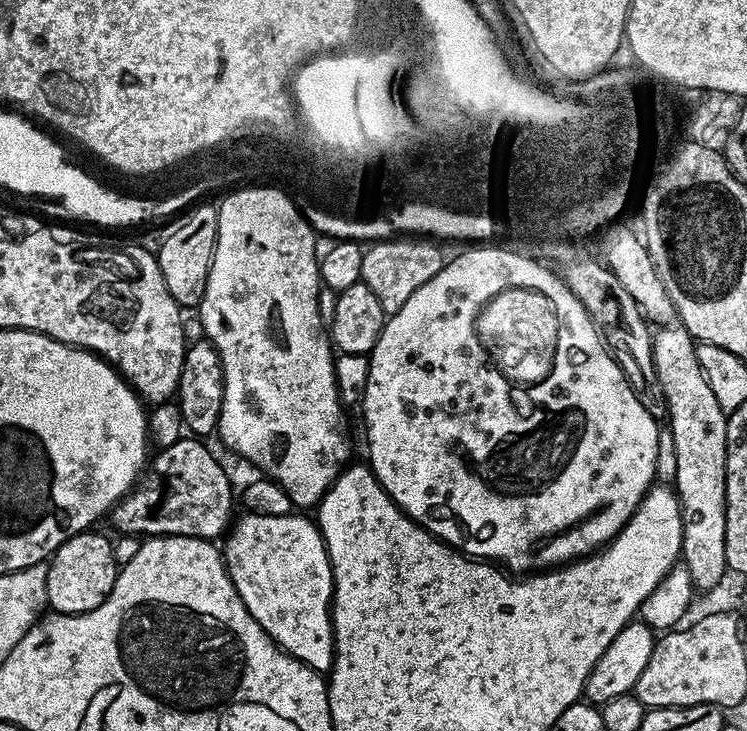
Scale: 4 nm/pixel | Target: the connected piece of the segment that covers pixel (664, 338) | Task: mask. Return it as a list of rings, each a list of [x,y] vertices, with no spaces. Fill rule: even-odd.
[[[683,326],[657,327],[652,337],[652,357],[656,366],[656,377],[664,391],[667,419],[672,419],[670,447],[677,451],[674,491],[680,497],[680,512],[685,518],[684,537],[680,547],[682,564],[690,572],[693,589],[716,590],[721,587],[725,573],[729,569],[726,562],[726,426],[728,418],[715,398],[711,382],[705,372],[705,365],[702,363],[702,358],[700,362],[696,348],[698,349],[697,341]]]

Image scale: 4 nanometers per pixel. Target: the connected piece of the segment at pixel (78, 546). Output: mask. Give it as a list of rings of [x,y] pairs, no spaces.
[[[97,530],[79,532],[62,542],[47,561],[48,577],[46,590],[48,591],[48,608],[52,612],[66,614],[82,614],[93,612],[110,594],[116,581],[118,565],[112,553],[113,541],[107,540]]]

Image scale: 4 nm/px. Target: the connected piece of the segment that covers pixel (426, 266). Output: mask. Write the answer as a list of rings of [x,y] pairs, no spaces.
[[[384,238],[379,242],[373,243],[365,251],[362,260],[362,274],[360,279],[370,290],[374,290],[378,302],[382,302],[382,310],[386,314],[391,314],[402,310],[406,306],[410,294],[418,290],[418,286],[426,286],[438,270],[442,270],[446,263],[446,255],[436,244],[431,244],[431,239],[418,238],[422,240],[392,240]]]

